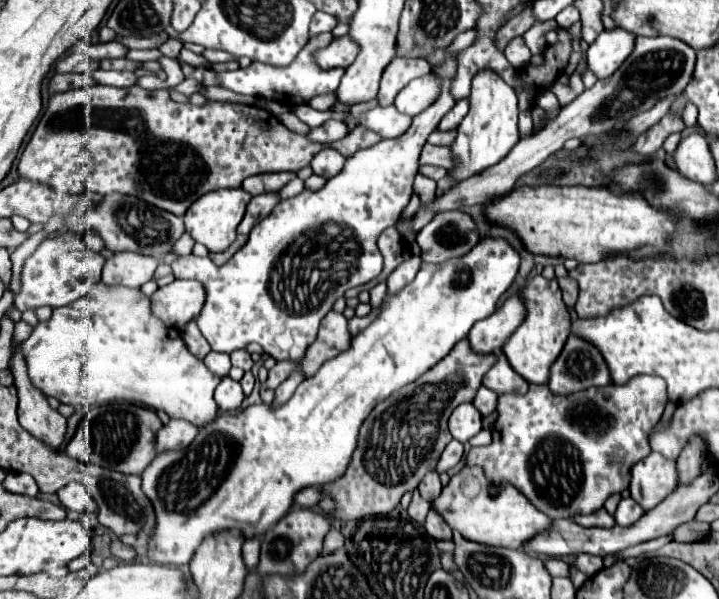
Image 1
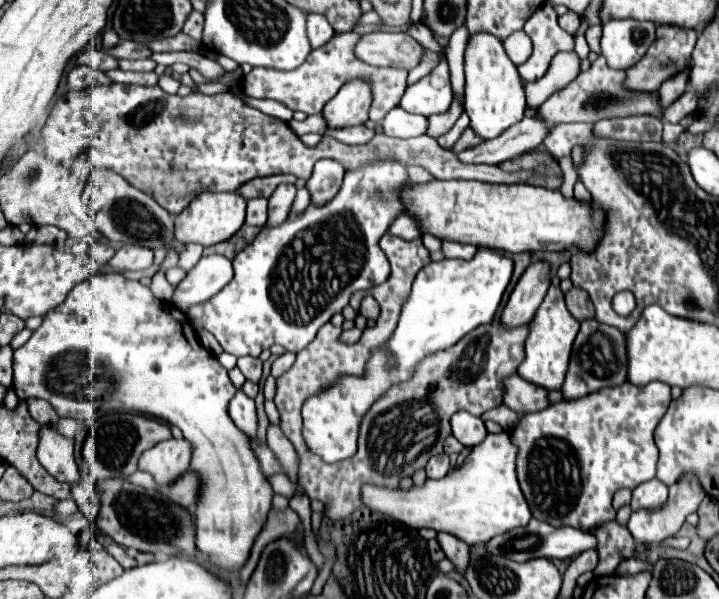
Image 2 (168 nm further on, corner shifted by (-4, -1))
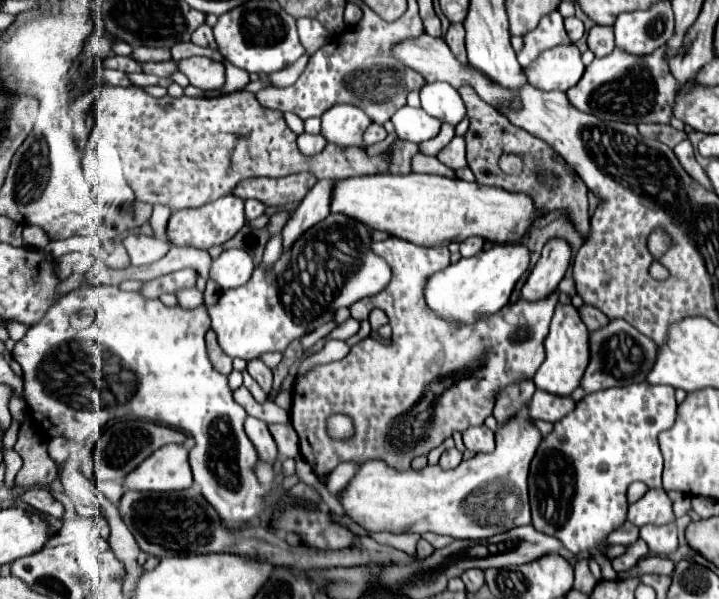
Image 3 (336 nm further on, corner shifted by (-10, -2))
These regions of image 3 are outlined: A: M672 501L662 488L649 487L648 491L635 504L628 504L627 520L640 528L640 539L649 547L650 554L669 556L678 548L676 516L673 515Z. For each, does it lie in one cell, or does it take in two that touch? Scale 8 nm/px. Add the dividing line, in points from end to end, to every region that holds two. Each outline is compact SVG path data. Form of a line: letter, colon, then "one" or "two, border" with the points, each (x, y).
A: two, border (674, 522), (645, 524), (640, 528)

